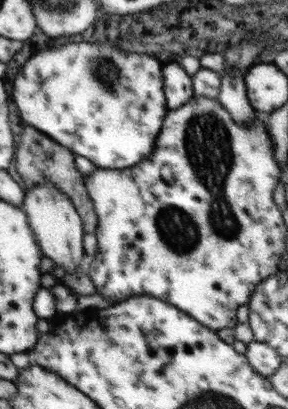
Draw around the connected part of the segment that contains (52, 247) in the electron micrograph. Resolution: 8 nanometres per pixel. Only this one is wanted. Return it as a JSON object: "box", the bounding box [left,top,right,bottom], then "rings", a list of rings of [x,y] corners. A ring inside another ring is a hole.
{"box":[21,181,87,274],"rings":[[[42,181],[30,186],[25,193],[21,209],[28,217],[29,225],[34,231],[44,257],[51,258],[55,266],[64,267],[66,274],[73,273],[79,264],[84,265],[87,259],[84,247],[82,247],[82,237],[85,234],[83,222],[67,194],[58,190],[56,185]]]}

